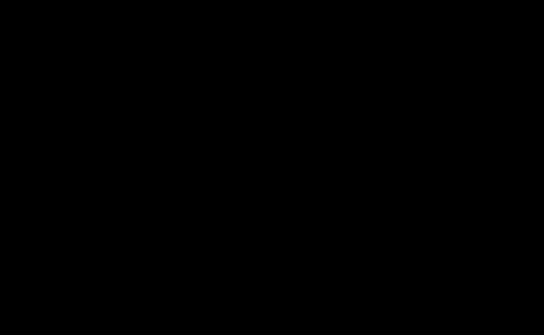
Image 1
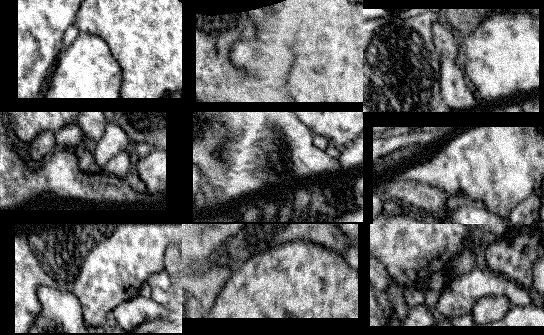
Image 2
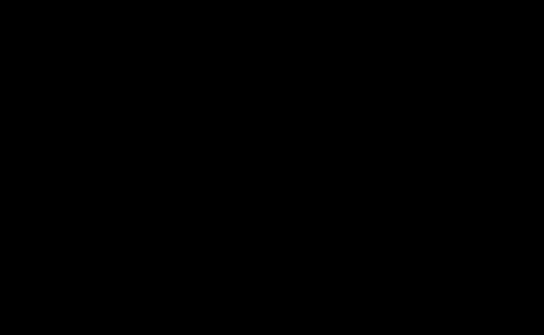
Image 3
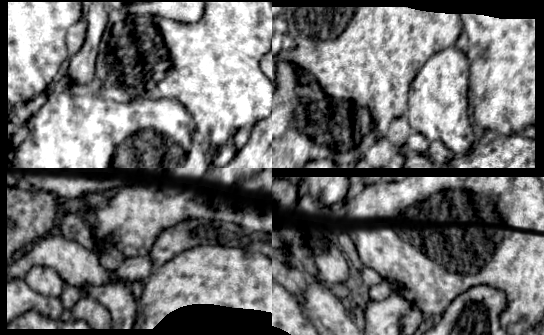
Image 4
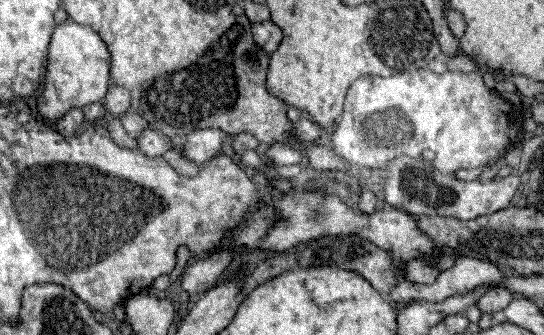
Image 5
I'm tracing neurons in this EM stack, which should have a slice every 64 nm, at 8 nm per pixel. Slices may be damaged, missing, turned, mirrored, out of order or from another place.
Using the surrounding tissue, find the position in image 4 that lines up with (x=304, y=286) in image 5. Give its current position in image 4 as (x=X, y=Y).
(x=233, y=260)

